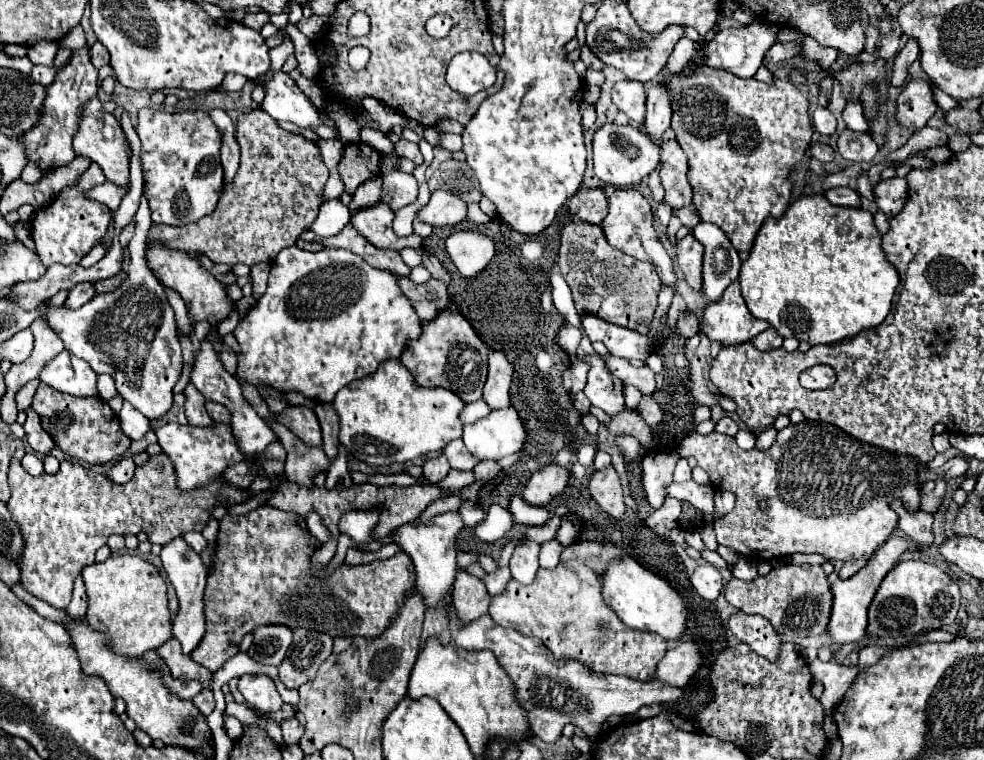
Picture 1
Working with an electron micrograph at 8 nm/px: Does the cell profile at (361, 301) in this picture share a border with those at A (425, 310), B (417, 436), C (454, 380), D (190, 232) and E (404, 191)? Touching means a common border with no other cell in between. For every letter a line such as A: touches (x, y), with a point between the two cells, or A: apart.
A: touches (408, 299)
B: touches (363, 378)
C: touches (410, 338)
D: touches (280, 252)
E: apart

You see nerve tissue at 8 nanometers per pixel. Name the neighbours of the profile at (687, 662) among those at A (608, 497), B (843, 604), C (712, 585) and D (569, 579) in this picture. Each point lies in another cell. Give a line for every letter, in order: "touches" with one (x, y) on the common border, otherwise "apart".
A: apart
B: apart
C: apart
D: touches (657, 663)

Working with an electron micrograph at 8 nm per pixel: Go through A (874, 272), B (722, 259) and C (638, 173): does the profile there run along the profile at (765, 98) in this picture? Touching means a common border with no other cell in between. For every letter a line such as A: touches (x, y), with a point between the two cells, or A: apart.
A: touches (764, 222)
B: touches (722, 231)
C: apart

